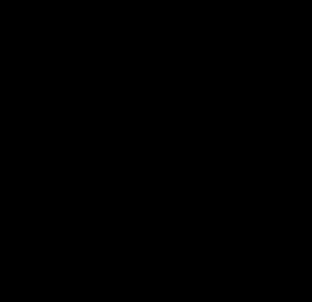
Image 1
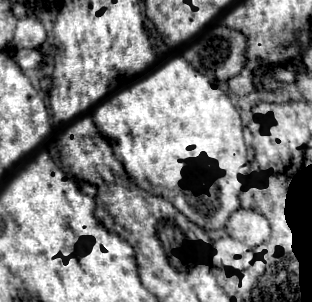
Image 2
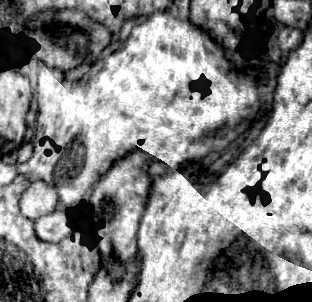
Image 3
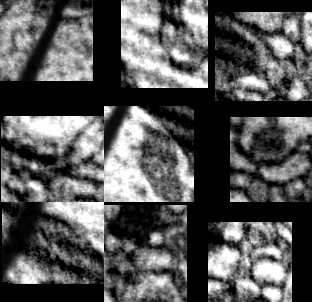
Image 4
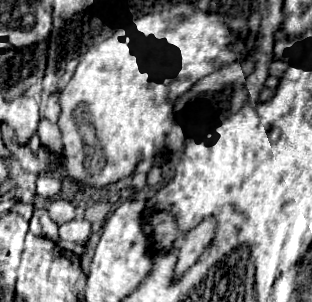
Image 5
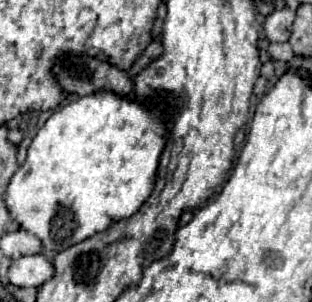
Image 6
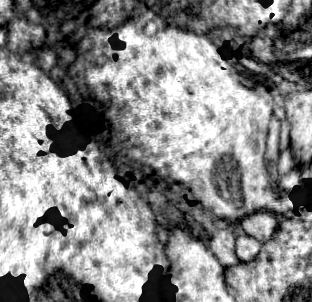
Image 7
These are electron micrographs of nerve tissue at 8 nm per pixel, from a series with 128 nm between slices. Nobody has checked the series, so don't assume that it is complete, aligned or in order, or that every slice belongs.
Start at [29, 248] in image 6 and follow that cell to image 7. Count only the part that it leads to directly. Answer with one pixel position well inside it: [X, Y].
[261, 227]

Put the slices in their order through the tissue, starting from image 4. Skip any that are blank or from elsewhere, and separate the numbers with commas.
4, 5, 7, 3, 2, 6

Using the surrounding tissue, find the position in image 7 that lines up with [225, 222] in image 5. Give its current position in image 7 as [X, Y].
[79, 237]

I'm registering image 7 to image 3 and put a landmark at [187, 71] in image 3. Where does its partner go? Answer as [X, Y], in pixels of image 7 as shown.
[153, 85]

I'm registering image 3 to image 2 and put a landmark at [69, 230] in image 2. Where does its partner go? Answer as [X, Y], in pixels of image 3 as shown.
[192, 216]

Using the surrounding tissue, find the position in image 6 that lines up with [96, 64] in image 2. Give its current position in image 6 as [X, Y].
[211, 54]

